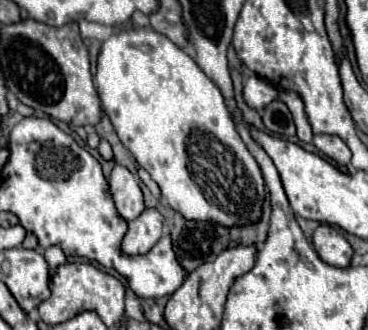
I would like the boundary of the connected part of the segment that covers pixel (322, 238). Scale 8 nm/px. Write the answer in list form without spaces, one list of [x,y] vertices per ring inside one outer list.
[[[320,225],[314,231],[312,237],[314,249],[320,255],[322,261],[326,261],[328,265],[334,267],[348,267],[350,265],[350,257],[352,257],[352,247],[350,243],[330,225]]]

